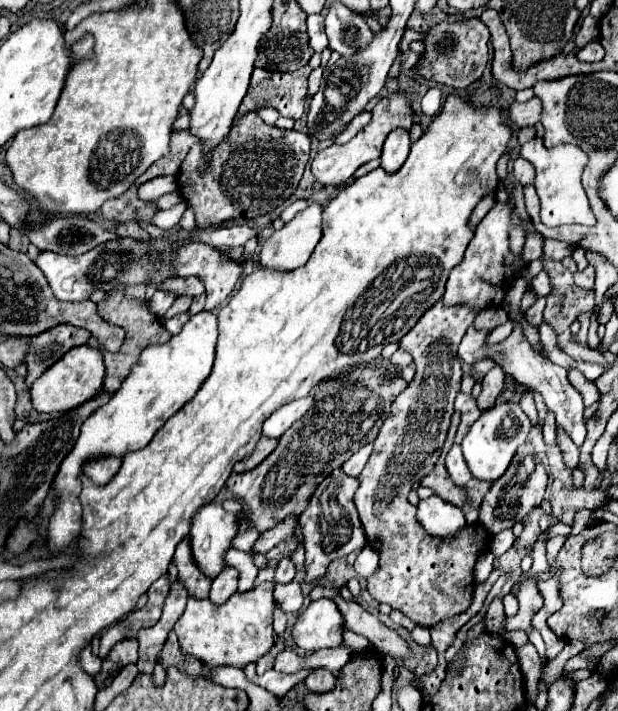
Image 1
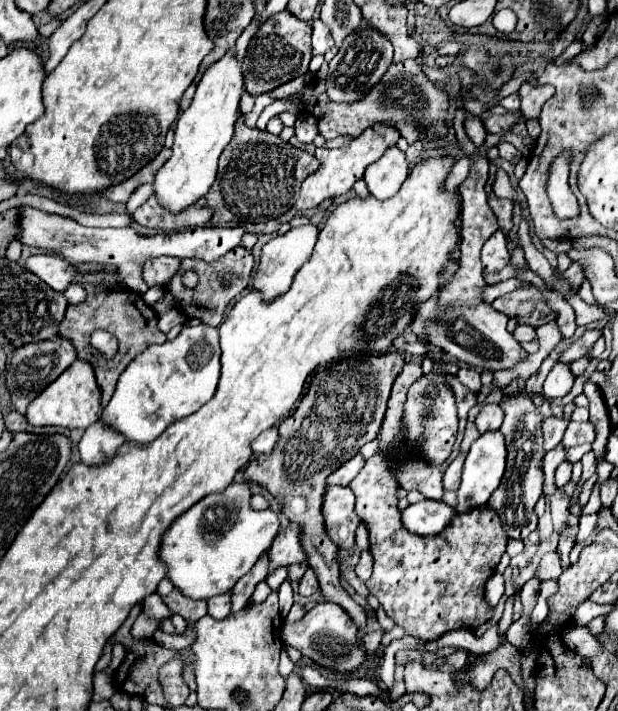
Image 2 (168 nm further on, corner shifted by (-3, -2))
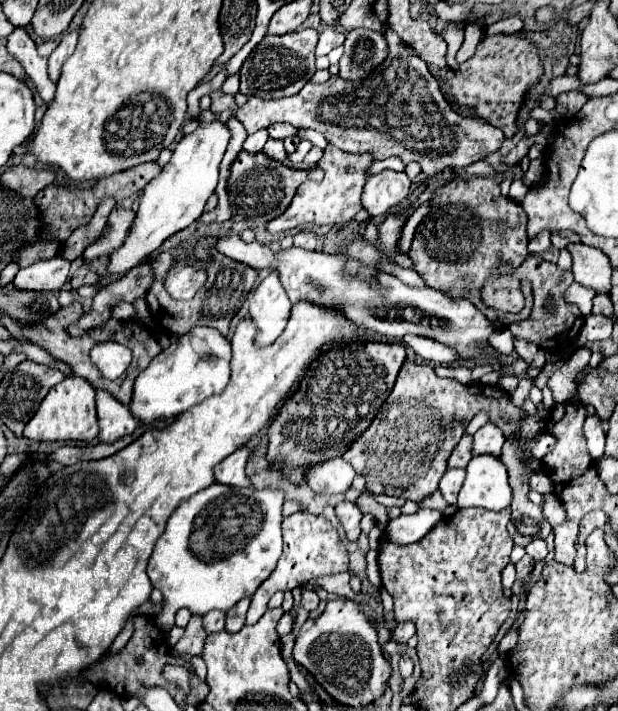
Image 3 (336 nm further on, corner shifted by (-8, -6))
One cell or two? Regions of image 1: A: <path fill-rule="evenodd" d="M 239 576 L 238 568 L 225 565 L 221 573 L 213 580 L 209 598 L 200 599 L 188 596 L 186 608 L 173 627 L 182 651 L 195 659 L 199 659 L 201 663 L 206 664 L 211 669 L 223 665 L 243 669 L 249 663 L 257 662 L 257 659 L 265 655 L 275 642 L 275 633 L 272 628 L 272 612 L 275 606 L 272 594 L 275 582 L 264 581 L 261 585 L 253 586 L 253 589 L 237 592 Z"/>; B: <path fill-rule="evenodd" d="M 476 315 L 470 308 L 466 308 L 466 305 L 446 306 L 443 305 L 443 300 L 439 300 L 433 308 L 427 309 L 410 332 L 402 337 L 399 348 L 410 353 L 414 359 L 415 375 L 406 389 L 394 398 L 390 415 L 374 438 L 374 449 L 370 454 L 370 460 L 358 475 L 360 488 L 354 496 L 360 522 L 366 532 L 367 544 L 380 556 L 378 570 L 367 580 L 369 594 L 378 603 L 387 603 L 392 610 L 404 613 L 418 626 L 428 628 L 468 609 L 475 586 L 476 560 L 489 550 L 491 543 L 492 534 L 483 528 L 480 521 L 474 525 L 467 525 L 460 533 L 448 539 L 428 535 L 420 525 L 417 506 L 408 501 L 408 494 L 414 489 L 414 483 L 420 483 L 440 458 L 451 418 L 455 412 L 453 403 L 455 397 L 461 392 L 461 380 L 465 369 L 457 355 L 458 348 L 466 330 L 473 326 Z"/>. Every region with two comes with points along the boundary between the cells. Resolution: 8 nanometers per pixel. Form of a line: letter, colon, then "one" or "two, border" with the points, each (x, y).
A: two, border (236, 592), (234, 591), (221, 603), (214, 603), (209, 597)
B: one

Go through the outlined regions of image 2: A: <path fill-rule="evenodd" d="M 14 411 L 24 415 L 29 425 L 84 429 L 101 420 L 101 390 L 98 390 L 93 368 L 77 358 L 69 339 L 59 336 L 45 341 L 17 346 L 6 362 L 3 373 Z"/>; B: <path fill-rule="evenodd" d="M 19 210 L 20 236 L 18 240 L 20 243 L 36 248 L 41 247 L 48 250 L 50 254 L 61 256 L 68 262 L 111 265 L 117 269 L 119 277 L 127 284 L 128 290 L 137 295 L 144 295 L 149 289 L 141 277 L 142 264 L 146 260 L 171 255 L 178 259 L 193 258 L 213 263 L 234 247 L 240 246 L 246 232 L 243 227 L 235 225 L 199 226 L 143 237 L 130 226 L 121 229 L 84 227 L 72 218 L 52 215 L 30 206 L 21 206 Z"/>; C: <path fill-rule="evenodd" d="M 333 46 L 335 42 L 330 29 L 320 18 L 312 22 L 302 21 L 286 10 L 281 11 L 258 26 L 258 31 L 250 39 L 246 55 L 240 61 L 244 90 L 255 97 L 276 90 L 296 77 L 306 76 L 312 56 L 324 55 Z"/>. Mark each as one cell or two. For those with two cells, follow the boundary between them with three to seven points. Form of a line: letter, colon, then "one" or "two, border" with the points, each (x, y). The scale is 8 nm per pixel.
A: two, border (77, 359), (26, 407), (25, 415)
B: one
C: two, border (312, 22), (311, 39), (312, 55)

